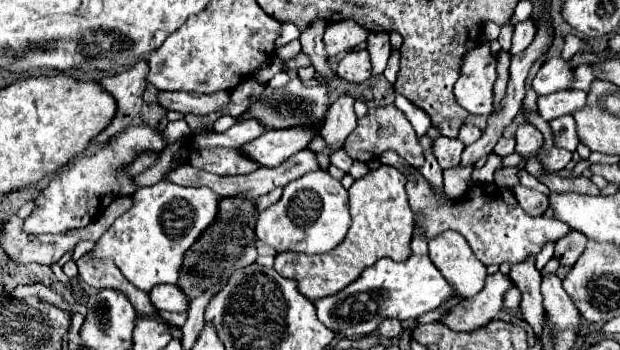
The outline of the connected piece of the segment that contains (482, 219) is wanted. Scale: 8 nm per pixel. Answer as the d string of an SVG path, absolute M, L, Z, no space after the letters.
M413 170L407 176L407 194L415 212L415 224L423 226L427 238L437 236L443 230L457 230L469 240L469 246L485 266L503 262L517 264L527 256L536 256L547 242L557 241L565 236L565 232L569 232L569 226L563 226L561 220L527 216L521 208L517 208L517 200L513 198L511 190L505 190L497 184L483 184L477 188L473 186L461 202L449 200L447 204L441 204L431 184L425 182L417 170Z

